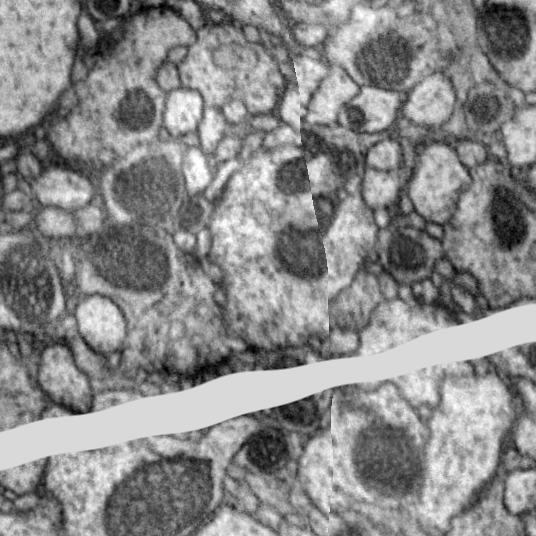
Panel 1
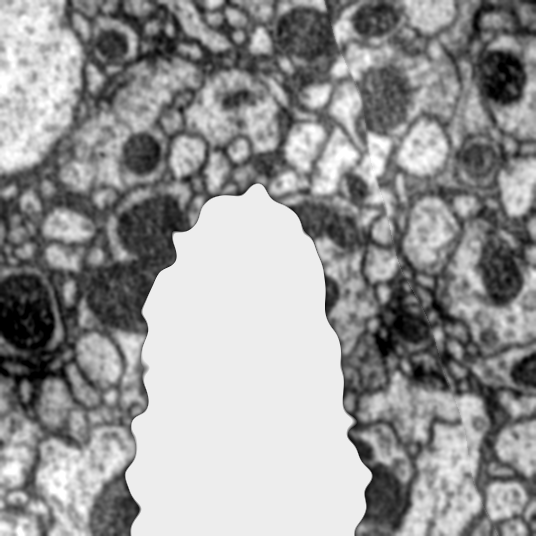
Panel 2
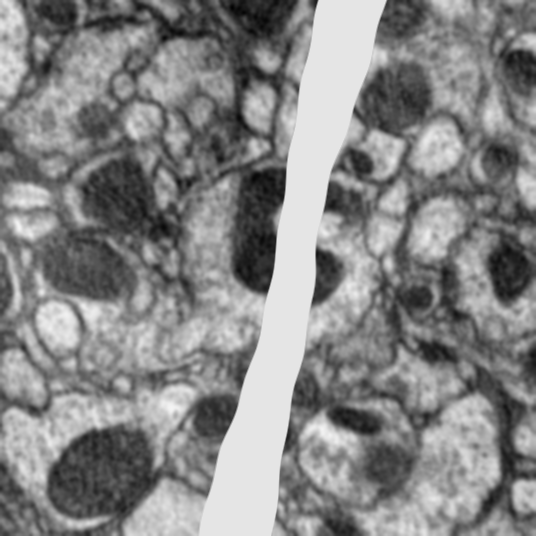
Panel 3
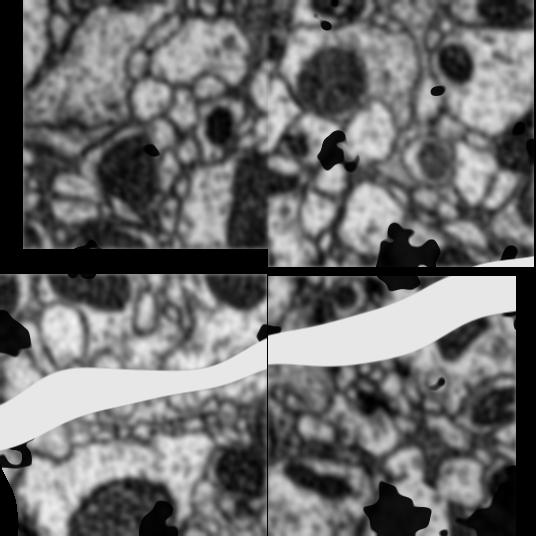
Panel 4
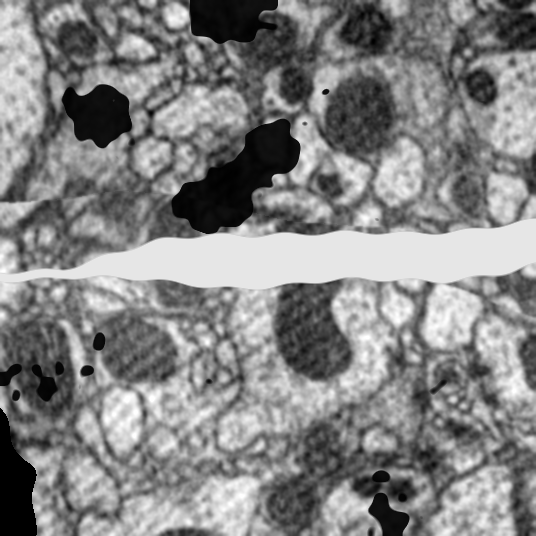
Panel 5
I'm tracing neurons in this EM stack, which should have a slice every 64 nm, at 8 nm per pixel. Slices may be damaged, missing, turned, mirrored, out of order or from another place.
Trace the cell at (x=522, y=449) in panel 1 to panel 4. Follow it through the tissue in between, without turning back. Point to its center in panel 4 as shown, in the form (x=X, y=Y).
(x=460, y=478)

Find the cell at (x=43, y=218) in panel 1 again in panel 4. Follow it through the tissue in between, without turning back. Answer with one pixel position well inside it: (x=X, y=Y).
(x=69, y=213)

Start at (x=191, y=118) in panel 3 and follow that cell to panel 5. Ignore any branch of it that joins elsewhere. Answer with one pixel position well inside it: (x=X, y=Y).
(x=205, y=138)

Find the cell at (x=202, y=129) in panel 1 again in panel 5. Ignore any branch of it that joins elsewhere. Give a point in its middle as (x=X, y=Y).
(x=186, y=154)

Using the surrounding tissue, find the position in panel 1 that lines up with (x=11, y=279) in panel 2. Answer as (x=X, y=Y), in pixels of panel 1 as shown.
(x=11, y=246)

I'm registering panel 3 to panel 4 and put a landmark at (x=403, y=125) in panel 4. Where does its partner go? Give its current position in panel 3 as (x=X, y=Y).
(x=469, y=134)

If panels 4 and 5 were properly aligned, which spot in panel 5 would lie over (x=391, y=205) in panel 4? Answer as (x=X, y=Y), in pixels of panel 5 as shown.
(x=471, y=300)

